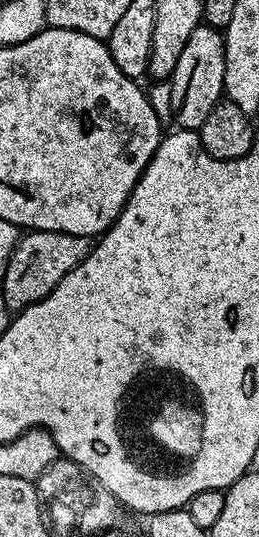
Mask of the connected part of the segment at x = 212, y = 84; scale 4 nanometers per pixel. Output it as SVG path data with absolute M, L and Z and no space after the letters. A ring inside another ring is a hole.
M202 24L193 33L191 39L187 39L187 47L183 47L183 55L179 55L179 67L173 73L169 89L169 105L177 109L177 125L181 127L199 127L207 115L222 100L225 84L223 83L223 71L225 70L225 38L222 30L212 29L210 25Z

